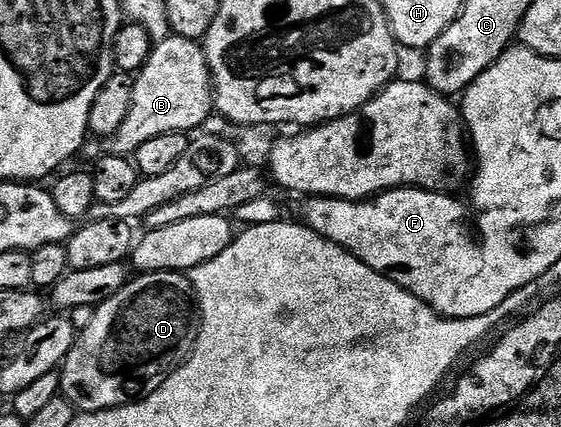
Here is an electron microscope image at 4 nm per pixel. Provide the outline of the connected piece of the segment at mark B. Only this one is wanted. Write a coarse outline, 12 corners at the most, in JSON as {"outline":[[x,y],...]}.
{"outline":[[171,35],[134,77],[128,119],[84,153],[133,155],[212,114],[205,48]]}

